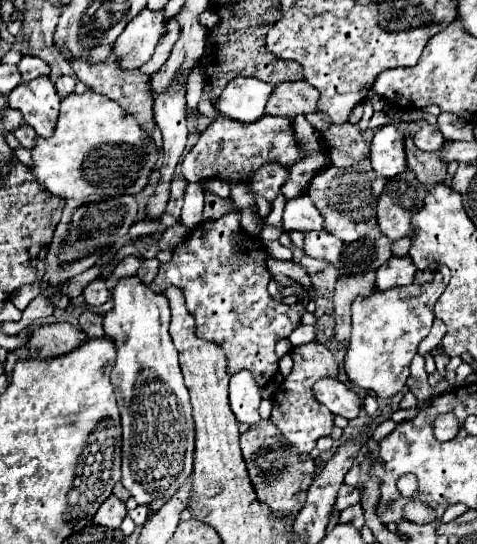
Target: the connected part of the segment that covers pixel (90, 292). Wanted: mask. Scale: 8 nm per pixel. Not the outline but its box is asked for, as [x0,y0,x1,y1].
[83,279,109,307]

